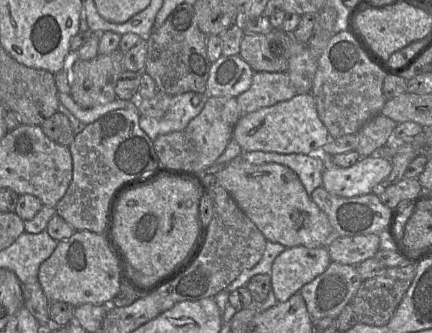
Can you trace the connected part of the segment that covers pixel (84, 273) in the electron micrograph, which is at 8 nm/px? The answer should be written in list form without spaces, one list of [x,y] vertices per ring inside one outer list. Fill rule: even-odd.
[[[76,230],[68,239],[59,241],[51,256],[39,268],[38,280],[49,302],[66,302],[74,307],[91,303],[95,305],[109,305],[119,292],[120,279],[115,257],[108,249],[100,233],[87,230]]]

